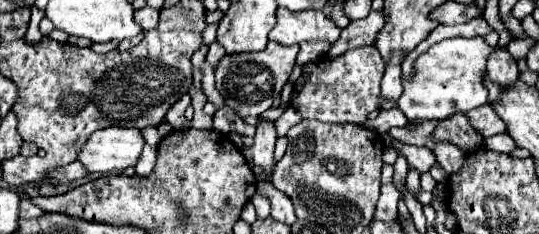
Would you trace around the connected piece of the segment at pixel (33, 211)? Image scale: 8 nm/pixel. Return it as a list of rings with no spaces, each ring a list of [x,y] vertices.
[[[24,198],[24,200],[20,200],[20,218],[38,218],[38,216],[42,216],[44,212],[38,208],[38,206],[34,206],[28,198]]]

